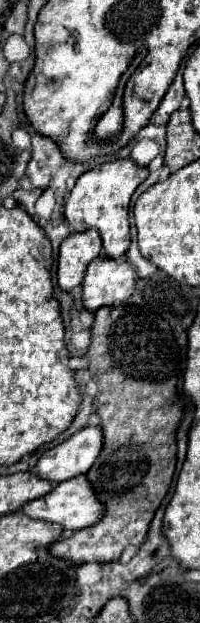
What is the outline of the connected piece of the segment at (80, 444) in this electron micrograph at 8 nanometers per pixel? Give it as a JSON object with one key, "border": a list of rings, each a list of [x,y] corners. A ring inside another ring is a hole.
{"border":[[[85,427],[77,431],[73,437],[69,437],[67,441],[63,441],[61,445],[49,449],[37,463],[37,475],[47,477],[47,481],[55,481],[55,483],[83,475],[97,461],[101,449],[103,449],[103,431],[99,427]]]}

